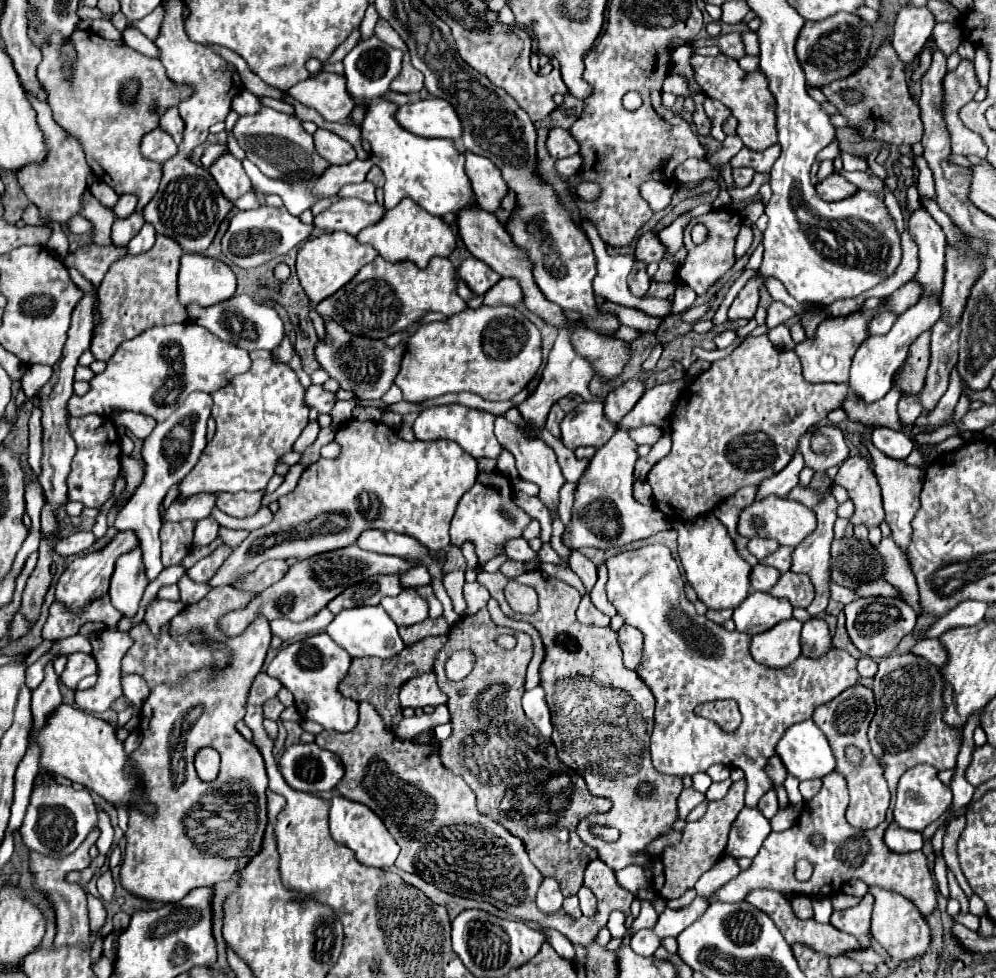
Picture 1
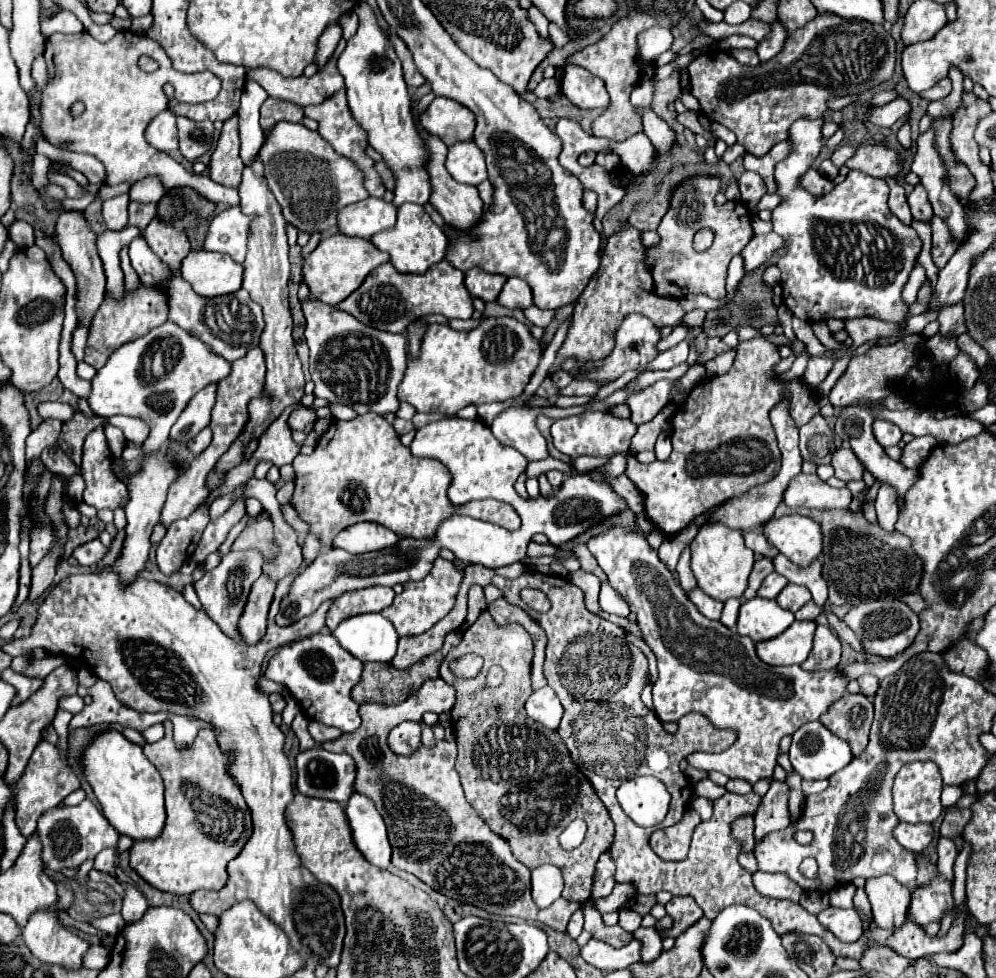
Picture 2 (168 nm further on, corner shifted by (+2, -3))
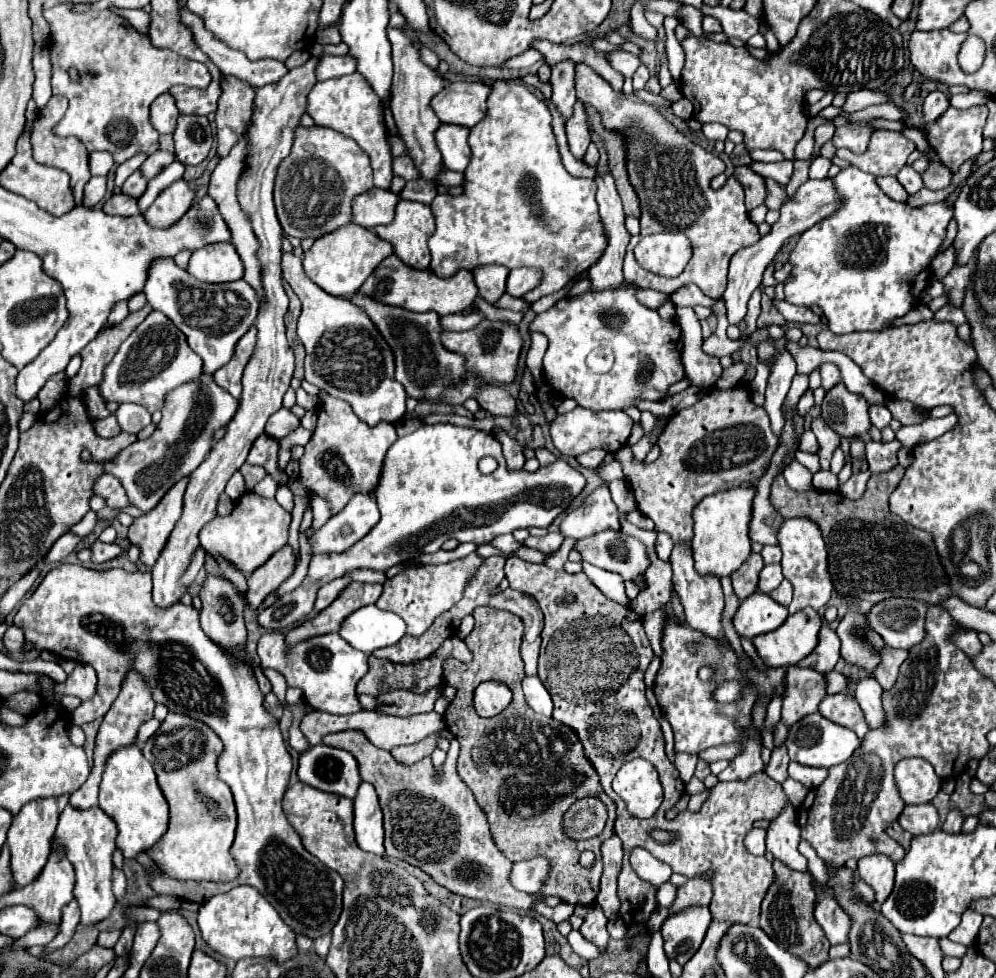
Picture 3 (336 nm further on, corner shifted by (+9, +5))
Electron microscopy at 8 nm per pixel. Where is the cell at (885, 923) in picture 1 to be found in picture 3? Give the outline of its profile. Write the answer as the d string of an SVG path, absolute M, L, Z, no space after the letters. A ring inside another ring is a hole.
M872 855L858 861L858 875L874 889L876 903L882 905L894 887L894 863L884 855Z

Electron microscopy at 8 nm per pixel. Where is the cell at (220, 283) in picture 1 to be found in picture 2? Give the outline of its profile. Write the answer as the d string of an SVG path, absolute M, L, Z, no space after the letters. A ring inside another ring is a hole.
M197 251L183 259L181 275L191 283L195 293L203 297L217 297L241 289L243 265L231 261L227 253Z

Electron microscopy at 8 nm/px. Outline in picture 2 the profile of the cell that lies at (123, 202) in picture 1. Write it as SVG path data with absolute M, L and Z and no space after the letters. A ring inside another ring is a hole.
M145 177L143 181L137 181L131 191L129 191L129 197L133 201L141 201L141 203L157 203L163 193L167 191L167 187L163 185L163 181L159 181L159 177Z

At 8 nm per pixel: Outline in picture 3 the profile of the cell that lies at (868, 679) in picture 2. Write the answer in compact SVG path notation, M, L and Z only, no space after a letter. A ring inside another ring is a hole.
M862 677L856 681L854 697L860 703L860 707L866 715L866 723L870 727L880 727L884 721L880 693L882 693L882 687L878 685L878 681L874 677Z

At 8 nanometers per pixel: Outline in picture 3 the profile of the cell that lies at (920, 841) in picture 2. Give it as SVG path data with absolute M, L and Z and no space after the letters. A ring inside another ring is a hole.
M928 803L928 805L908 805L904 807L904 811L898 817L898 825L912 833L912 835L926 835L936 831L940 819L938 819L938 811Z

